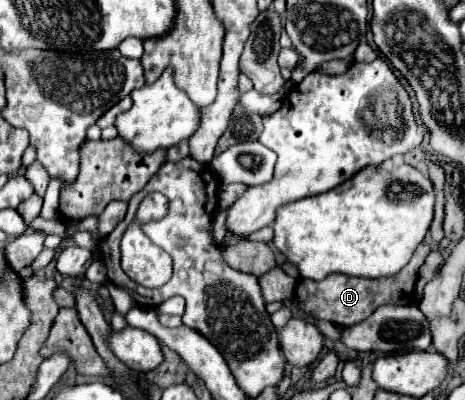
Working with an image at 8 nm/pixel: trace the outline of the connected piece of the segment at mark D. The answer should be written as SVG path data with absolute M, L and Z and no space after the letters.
M424 241L416 251L410 263L396 275L396 277L384 277L384 279L362 279L362 277L346 277L340 273L332 273L322 281L310 281L302 279L296 287L296 295L300 301L300 309L308 317L330 321L338 327L350 327L366 317L370 317L380 305L410 305L414 301L414 285L418 277L418 269L426 261L430 253L430 243Z

